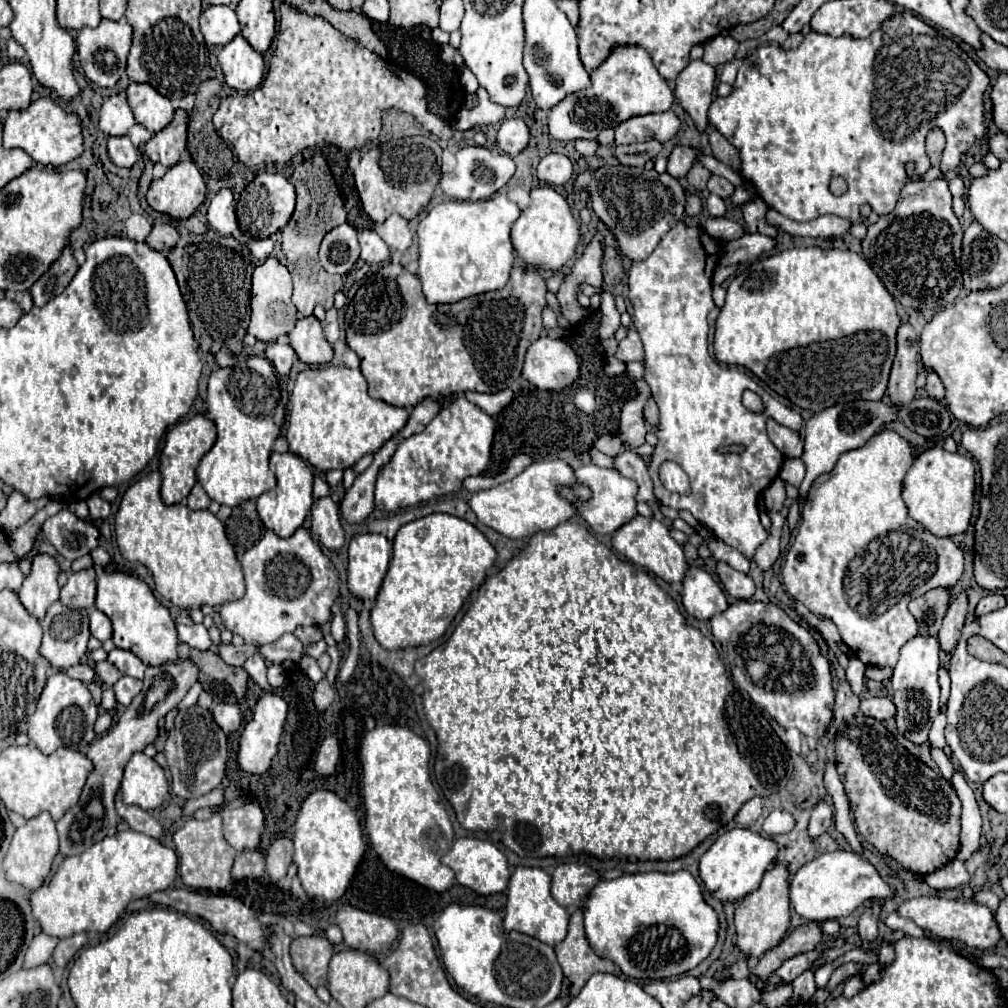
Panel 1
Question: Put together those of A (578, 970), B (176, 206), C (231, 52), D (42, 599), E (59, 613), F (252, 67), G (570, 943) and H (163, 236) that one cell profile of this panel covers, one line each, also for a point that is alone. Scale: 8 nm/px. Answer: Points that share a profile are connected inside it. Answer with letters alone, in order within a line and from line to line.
A G
B
C F
D
E
H

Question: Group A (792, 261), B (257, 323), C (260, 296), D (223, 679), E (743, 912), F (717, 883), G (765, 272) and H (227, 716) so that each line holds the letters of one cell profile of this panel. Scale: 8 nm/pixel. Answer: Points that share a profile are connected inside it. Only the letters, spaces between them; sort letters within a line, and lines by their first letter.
A G
B C
D
E
F
H

